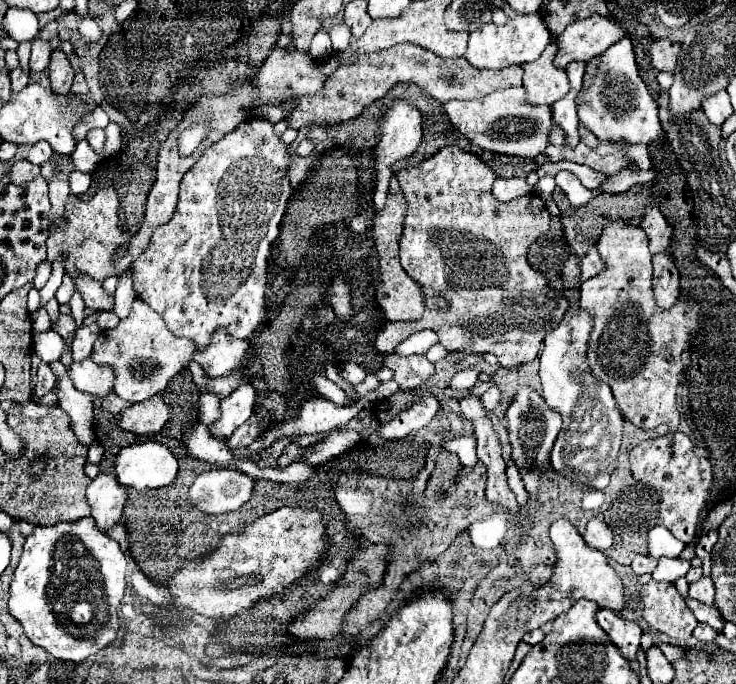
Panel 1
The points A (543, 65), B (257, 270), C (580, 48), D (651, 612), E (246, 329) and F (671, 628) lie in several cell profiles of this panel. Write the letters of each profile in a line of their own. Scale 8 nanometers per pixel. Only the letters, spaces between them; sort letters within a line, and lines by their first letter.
A
B E
C
D F

